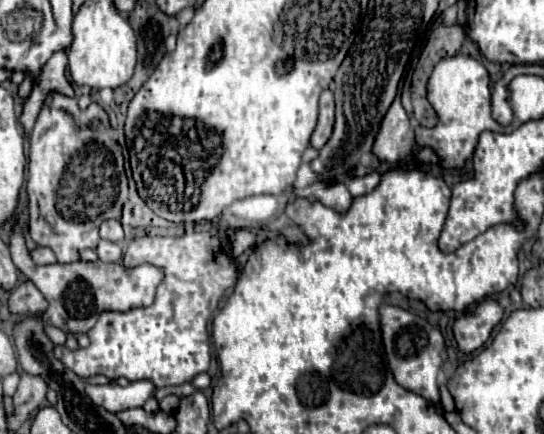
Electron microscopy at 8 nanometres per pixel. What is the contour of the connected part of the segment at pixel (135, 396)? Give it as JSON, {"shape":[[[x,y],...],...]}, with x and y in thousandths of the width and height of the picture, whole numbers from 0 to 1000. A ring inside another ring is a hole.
{"shape":[[[254,876],[254,880],[239,880],[235,889],[158,889],[158,908],[162,917],[202,945],[202,949],[224,949],[224,945],[239,945],[239,940],[257,940],[261,926],[268,926],[279,903],[283,903],[283,885],[268,880],[268,876]]]}

